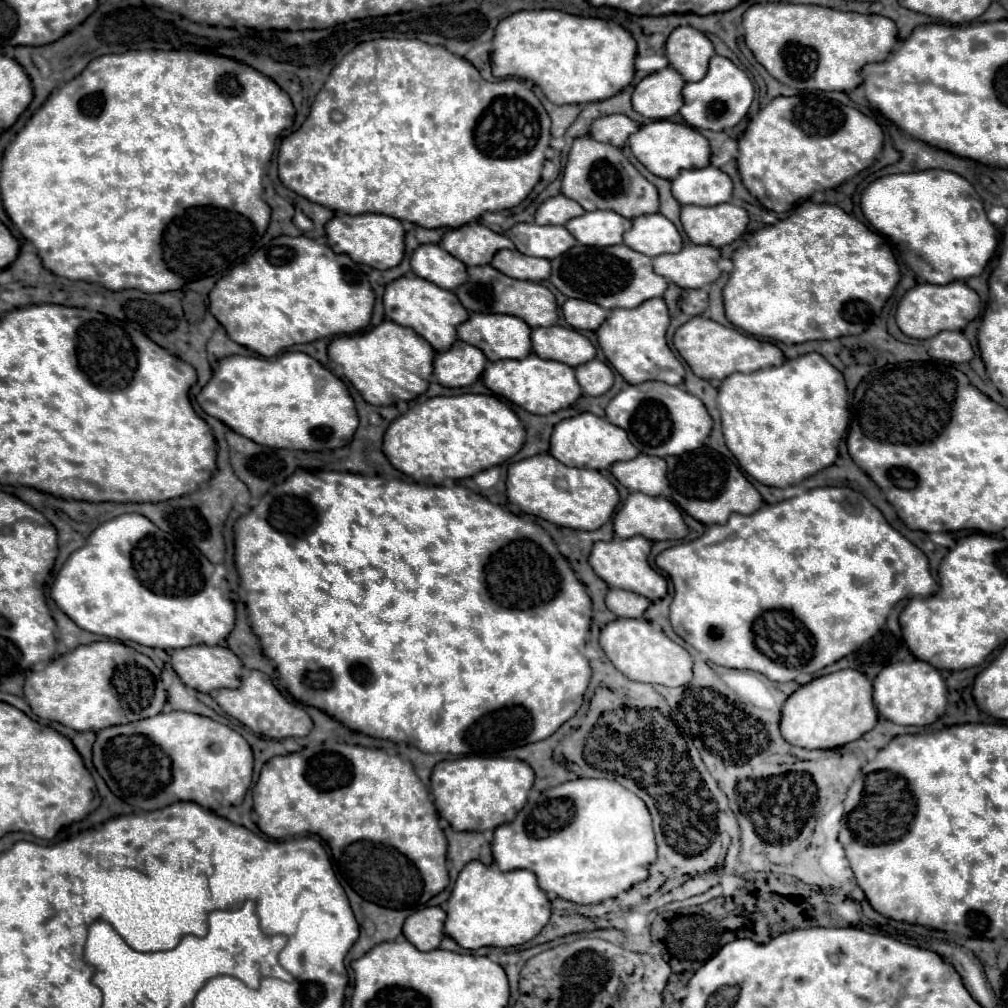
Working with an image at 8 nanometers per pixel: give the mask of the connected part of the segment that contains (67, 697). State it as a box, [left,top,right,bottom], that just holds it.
[24,640,166,732]

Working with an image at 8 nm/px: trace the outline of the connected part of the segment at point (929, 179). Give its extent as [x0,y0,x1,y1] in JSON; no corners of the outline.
[860,170,998,284]

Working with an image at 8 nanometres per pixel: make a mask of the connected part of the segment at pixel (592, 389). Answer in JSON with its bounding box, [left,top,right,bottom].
[576,358,614,396]

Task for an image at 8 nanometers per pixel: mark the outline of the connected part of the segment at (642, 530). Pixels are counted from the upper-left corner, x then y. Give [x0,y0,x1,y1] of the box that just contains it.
[614,492,688,540]

